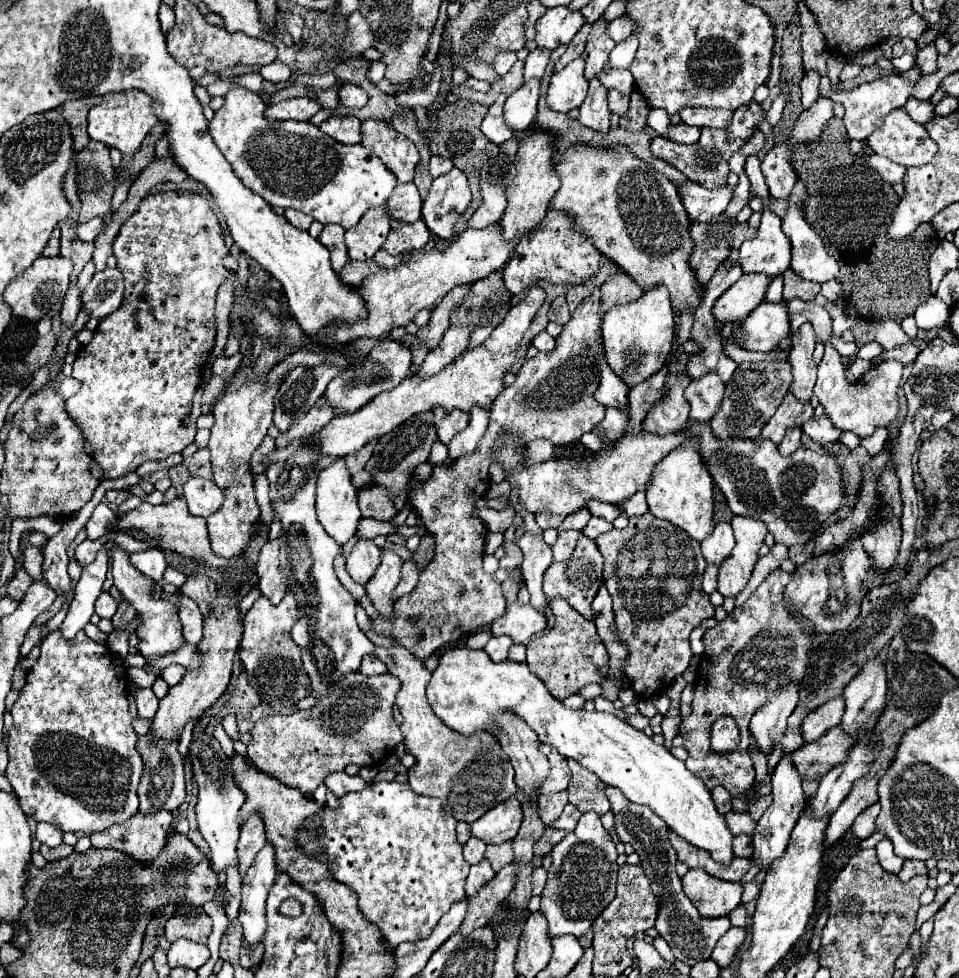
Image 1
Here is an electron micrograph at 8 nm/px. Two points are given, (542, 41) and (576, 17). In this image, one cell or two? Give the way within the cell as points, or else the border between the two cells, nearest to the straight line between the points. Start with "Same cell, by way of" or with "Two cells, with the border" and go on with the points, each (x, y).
Same cell, by way of (559, 30)

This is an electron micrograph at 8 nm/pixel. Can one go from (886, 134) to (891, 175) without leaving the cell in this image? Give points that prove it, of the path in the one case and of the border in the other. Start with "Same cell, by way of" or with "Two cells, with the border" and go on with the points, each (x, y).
Two cells, with the border (870, 152), (883, 155), (890, 159), (890, 161), (904, 165), (907, 168)

